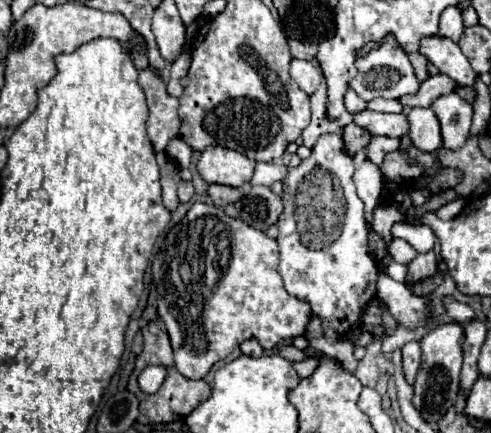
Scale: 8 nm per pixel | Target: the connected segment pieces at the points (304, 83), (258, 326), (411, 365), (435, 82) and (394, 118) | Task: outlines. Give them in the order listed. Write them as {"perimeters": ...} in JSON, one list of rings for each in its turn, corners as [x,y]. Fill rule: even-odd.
{"perimeters":[[[[298,58],[290,62],[290,76],[306,94],[312,94],[322,80],[322,72],[312,62]]],[[[196,202],[188,214],[170,228],[164,244],[154,256],[152,276],[158,288],[158,316],[168,328],[176,370],[192,380],[204,378],[214,362],[224,360],[234,346],[248,338],[256,338],[260,346],[268,350],[284,338],[302,336],[312,314],[304,300],[290,296],[282,286],[276,240],[246,226],[238,218],[230,218],[222,208],[204,202]],[[208,270],[214,270],[214,276],[206,278]]],[[[406,344],[402,348],[402,368],[408,384],[414,384],[416,372],[420,368],[420,344]]],[[[436,74],[436,76],[430,76],[428,80],[422,82],[418,94],[414,94],[414,96],[402,96],[400,102],[402,102],[404,108],[414,108],[414,106],[428,108],[440,94],[450,94],[456,86],[458,84],[450,76]]],[[[362,110],[354,114],[354,124],[366,128],[372,136],[402,138],[404,134],[408,134],[406,112],[384,114],[384,112],[374,112],[374,110]]]]}

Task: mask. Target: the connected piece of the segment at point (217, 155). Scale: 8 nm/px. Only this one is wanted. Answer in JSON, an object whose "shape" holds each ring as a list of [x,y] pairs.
{"shape":[[[208,146],[200,154],[198,172],[208,184],[226,184],[238,188],[252,178],[254,162],[236,150]]]}

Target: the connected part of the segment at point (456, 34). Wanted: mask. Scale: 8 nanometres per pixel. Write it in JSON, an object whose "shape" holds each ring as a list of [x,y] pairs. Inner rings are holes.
{"shape":[[[458,6],[446,8],[440,14],[440,36],[446,36],[446,38],[452,38],[454,42],[458,42],[462,32],[464,32],[464,24],[462,24],[462,16],[460,16]]]}

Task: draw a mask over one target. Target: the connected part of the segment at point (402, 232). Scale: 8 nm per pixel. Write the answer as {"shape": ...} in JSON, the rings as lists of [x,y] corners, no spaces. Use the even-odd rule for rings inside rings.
{"shape":[[[396,222],[392,226],[394,238],[404,238],[410,246],[414,246],[418,252],[428,252],[434,246],[434,234],[426,225],[402,224]]]}

